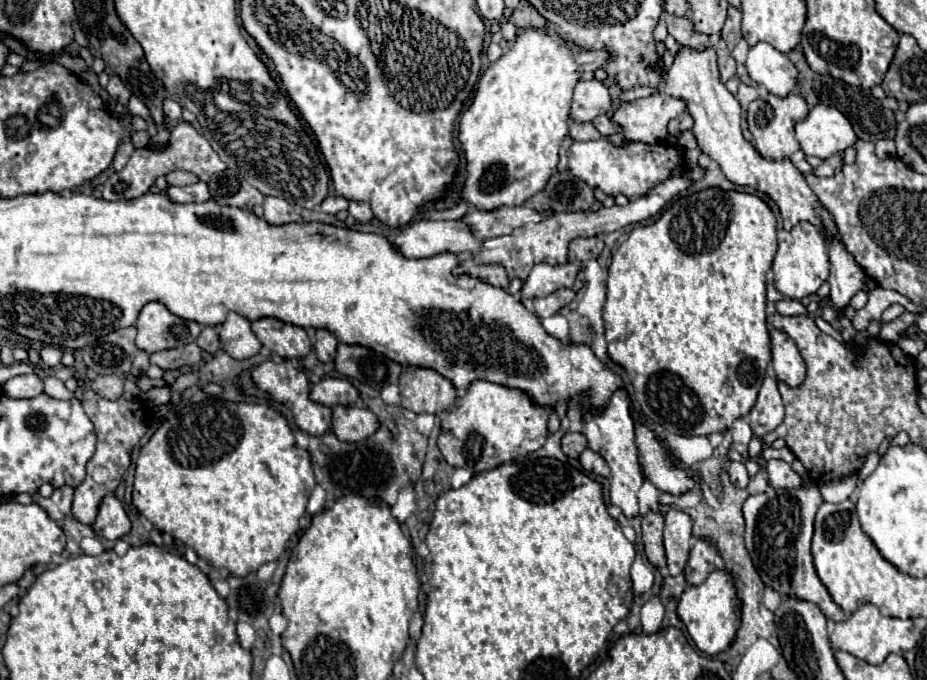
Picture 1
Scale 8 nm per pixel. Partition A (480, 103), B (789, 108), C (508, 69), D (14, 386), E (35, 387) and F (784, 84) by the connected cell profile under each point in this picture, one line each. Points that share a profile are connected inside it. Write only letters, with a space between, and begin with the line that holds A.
A C
B
D E
F

